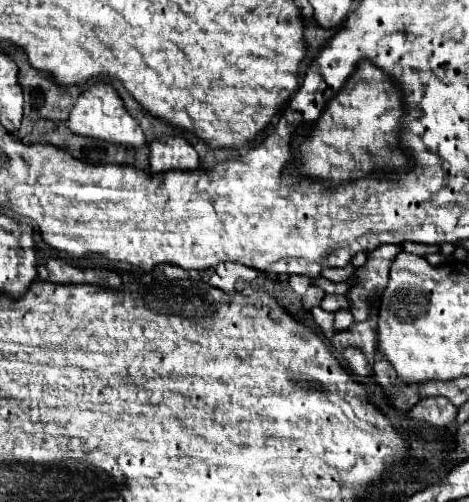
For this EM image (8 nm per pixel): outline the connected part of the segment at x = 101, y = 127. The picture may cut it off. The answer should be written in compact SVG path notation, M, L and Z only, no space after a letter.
M93 84L77 98L75 106L69 112L69 128L73 134L111 142L111 144L123 144L123 146L143 146L145 144L141 126L127 112L119 92L111 84Z

